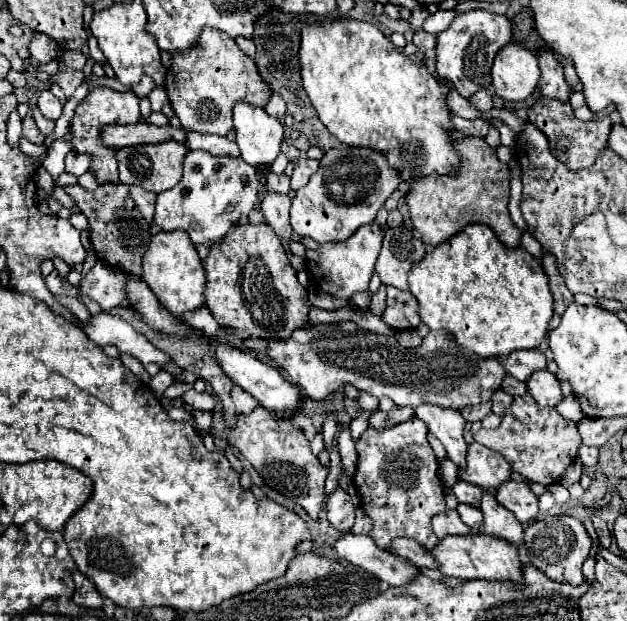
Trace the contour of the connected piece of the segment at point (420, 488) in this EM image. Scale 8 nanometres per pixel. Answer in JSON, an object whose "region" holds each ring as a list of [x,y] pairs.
{"region":[[[414,417],[392,429],[366,429],[356,443],[358,469],[354,483],[362,493],[362,509],[372,519],[370,537],[380,549],[388,551],[398,537],[416,539],[426,549],[434,549],[440,541],[430,521],[446,509],[446,501],[438,477],[438,461],[426,437],[428,425]]]}

